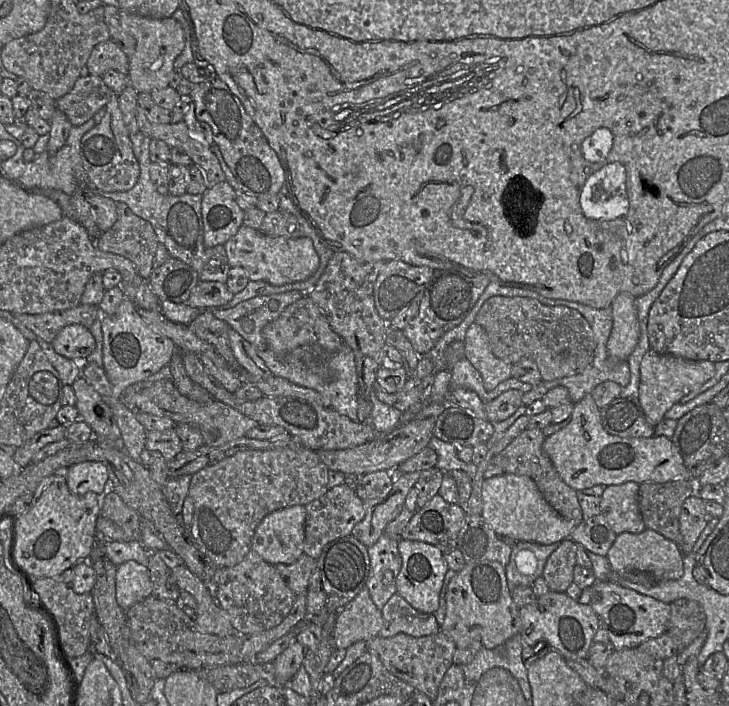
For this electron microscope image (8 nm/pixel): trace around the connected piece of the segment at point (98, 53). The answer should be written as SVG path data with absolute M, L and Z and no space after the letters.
M108 40L97 44L87 60L88 72L91 75L102 76L108 70L115 70L128 76L129 57L113 41Z

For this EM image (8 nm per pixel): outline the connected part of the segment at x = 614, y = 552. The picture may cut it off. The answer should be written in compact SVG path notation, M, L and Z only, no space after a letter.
M645 529L641 533L623 532L616 536L606 558L617 574L646 572L656 581L678 580L683 575L683 553L671 540L658 532Z

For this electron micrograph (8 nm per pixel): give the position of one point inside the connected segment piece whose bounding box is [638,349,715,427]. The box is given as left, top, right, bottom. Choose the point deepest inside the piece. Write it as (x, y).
(665, 379)

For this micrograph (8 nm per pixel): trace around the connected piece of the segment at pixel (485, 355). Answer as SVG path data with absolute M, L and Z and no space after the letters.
M473 322L465 335L465 356L480 372L484 388L493 390L502 381L512 377L512 364L496 357L485 330Z

